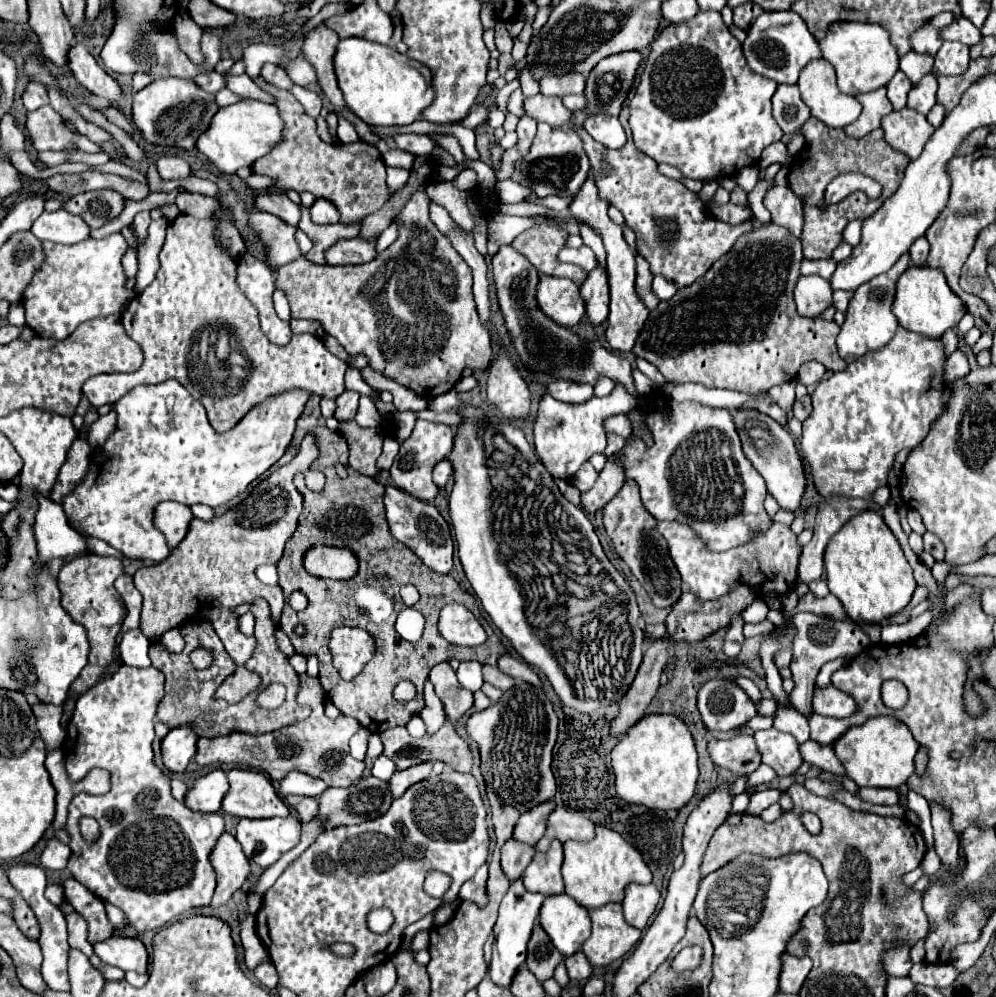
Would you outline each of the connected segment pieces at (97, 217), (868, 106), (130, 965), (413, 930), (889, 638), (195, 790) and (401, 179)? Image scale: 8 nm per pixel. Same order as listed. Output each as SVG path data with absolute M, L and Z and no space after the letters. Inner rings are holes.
M98 189L70 197L68 201L64 201L64 209L74 215L80 215L92 229L98 229L108 219L120 215L124 203L126 199L118 191Z
M886 87L870 91L870 93L858 93L856 99L860 101L860 105L864 109L862 109L858 121L844 127L844 133L848 137L864 137L864 135L868 135L870 131L878 129L882 117L892 111L892 103L886 97Z
M110 937L102 943L96 943L94 953L100 957L102 963L120 967L124 971L148 971L148 953L144 949L144 943L136 937Z
M435 911L429 913L424 919L420 919L418 923L414 923L414 925L410 925L410 929L406 929L406 933L404 933L404 947L410 943L410 939L412 939L412 935L416 935L419 931L422 930L430 930L433 927L433 917Z
M926 611L918 617L910 617L902 625L884 625L882 627L882 641L888 645L900 645L900 643L906 643L906 641L918 637L926 629L926 625L930 623L934 613L936 611Z
M214 769L194 781L194 785L186 791L184 805L192 811L212 813L220 809L222 797L228 791L228 781L222 769Z
M386 165L386 171L388 171L388 183L390 183L390 187L392 187L392 185L402 187L402 185L406 183L406 175L408 175L408 171L406 171L406 169Z

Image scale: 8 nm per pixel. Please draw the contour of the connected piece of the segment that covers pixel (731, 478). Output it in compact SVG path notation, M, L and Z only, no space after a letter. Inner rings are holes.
M658 395L650 397L648 403L646 399L642 399L642 411L646 413L646 423L654 435L654 445L646 447L640 437L632 435L620 453L626 477L634 479L640 485L642 503L654 515L654 519L680 521L688 525L702 539L708 551L732 549L752 539L752 533L764 531L770 525L770 517L764 509L764 497L766 497L764 479L744 457L730 411L704 407L694 401L664 403L664 397ZM664 405L670 407L672 411L670 421L664 421L664 417L658 413L658 409L662 409Z

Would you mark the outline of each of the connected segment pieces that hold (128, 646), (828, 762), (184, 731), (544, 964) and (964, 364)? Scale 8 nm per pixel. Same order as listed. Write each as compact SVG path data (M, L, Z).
M140 631L124 633L122 643L120 643L122 663L124 665L134 665L134 667L150 667L148 647L150 647L150 641Z
M808 739L808 743L800 745L800 753L802 753L802 759L806 763L816 765L816 767L830 771L830 773L836 773L836 775L844 775L844 769L840 765L840 761L836 759L832 747L824 747L822 743Z
M188 725L170 729L170 733L162 739L162 761L172 773L182 773L196 755L196 739L198 735Z
M536 923L530 943L528 943L528 957L526 967L540 979L546 981L554 975L554 969L564 961L566 957L550 943L548 935L542 931L542 927Z
M956 349L948 359L946 359L946 365L944 365L944 381L946 383L952 383L954 379L962 377L962 375L968 375L970 373L970 367L968 367L968 359L966 355Z

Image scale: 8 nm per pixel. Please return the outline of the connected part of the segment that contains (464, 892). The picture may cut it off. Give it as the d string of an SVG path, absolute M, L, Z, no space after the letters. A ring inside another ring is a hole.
M482 865L472 879L468 879L460 889L460 899L476 901L478 905L486 903L486 879L488 879L488 865Z

